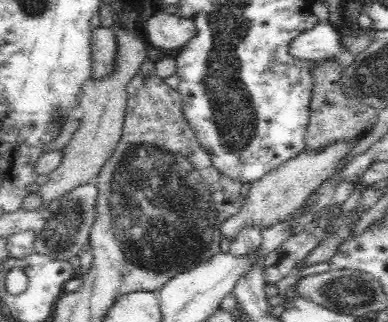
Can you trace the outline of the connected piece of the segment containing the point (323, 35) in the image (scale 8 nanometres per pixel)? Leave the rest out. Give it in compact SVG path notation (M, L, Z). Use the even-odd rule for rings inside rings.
M318 23L310 30L300 32L288 44L288 53L300 61L324 60L324 58L333 58L341 52L340 35L330 23Z

